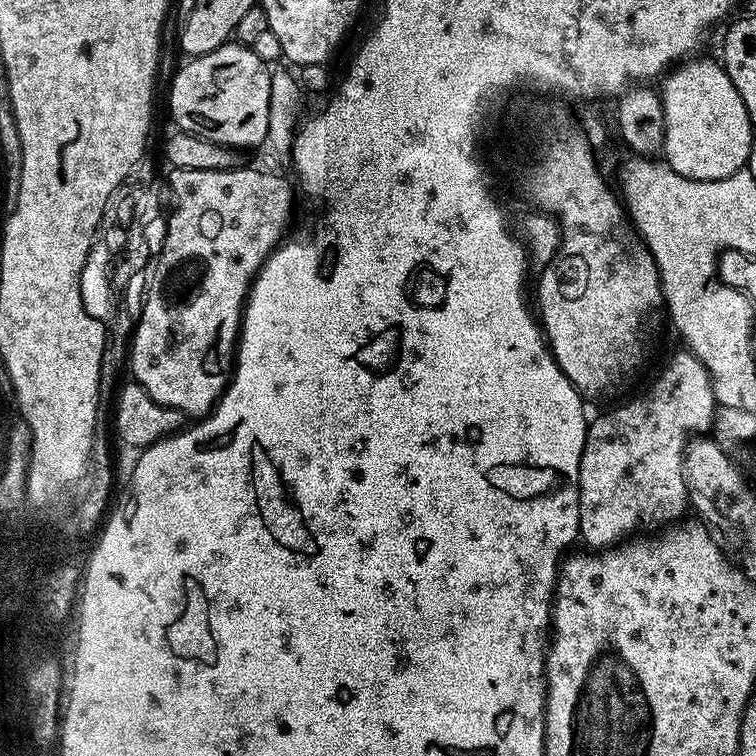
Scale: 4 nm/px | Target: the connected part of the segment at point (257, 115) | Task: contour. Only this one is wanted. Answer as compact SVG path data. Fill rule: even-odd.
M229 42L210 50L210 54L191 57L176 72L172 80L172 89L168 92L168 108L172 111L172 120L181 132L206 138L210 142L225 144L228 148L245 150L263 145L268 138L268 119L270 118L270 90L274 80L268 73L269 65L246 44Z

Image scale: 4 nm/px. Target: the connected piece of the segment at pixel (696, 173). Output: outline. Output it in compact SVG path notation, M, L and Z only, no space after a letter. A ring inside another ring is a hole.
M700 58L677 63L663 77L664 88L659 89L666 118L662 156L687 180L730 178L730 174L741 171L748 163L750 146L754 143L754 125L723 63L696 59Z

